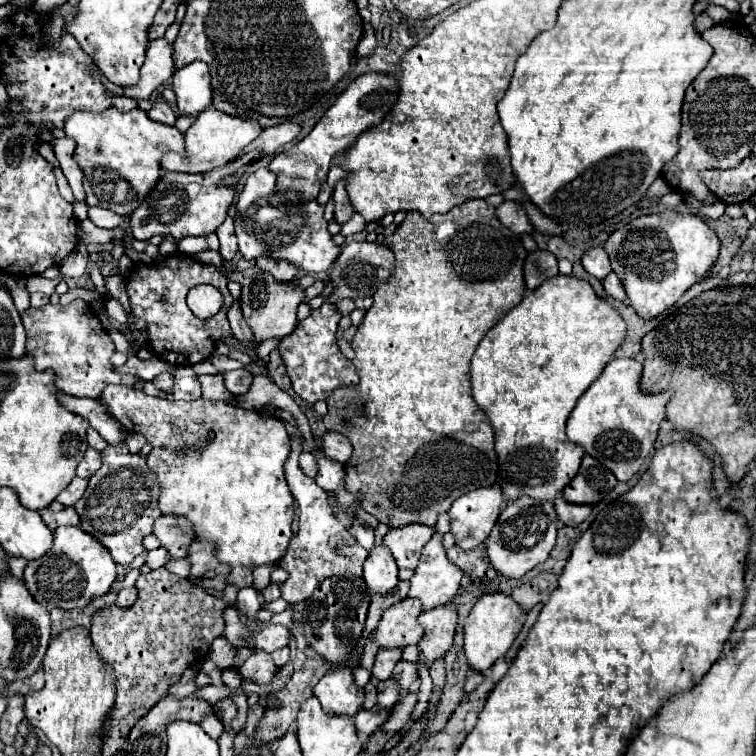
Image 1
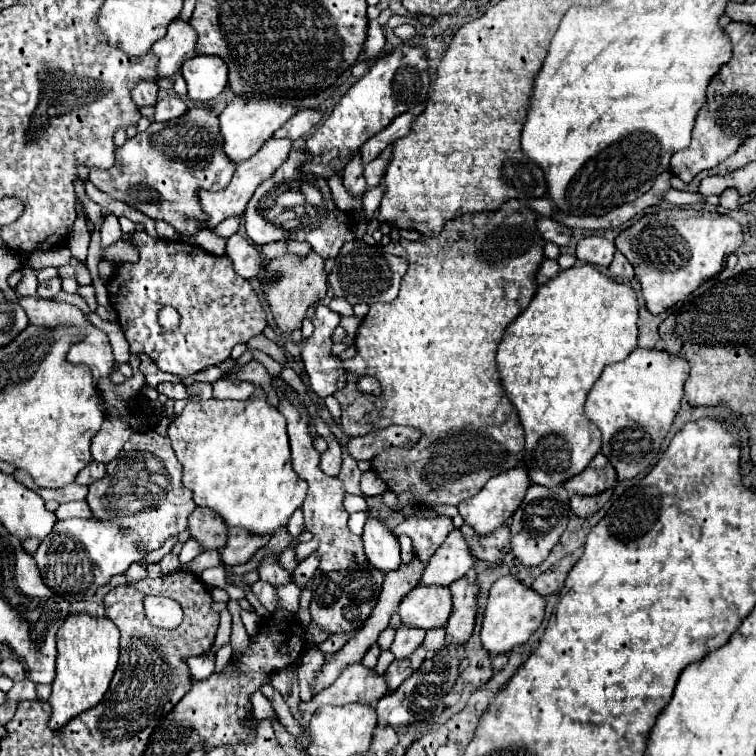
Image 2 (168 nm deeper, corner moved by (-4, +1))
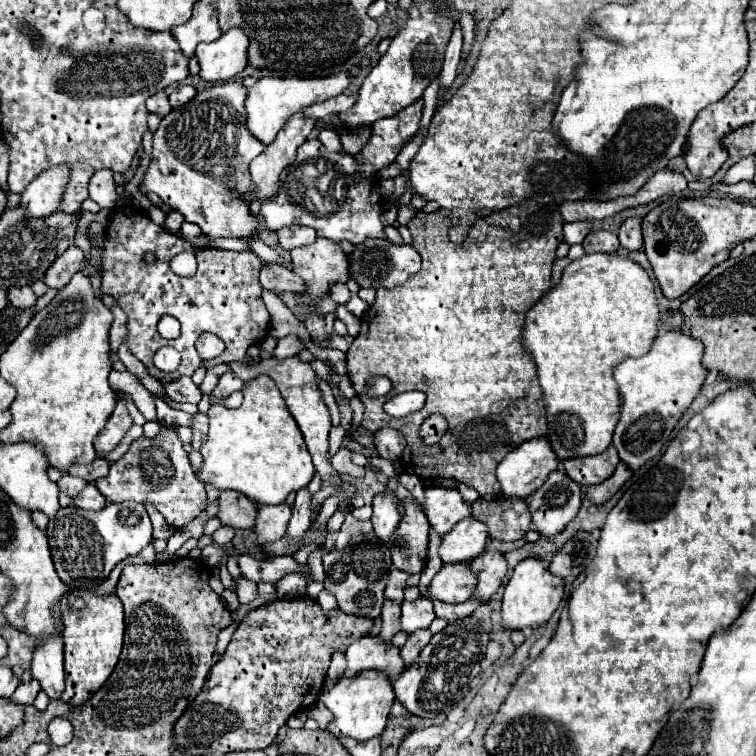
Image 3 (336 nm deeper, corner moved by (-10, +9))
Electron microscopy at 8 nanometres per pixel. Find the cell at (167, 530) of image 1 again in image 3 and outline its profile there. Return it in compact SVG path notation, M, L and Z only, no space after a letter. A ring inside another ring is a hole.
M223 491L219 495L219 511L217 517L223 525L233 529L251 529L257 515L257 505L251 503L245 495L235 491Z

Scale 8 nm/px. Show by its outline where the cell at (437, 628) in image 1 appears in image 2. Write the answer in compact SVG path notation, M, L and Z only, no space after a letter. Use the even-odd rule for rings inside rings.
M461 577L449 589L453 595L453 613L451 613L445 629L449 635L449 643L461 645L473 633L473 625L475 625L475 617L477 617L479 585L475 581L471 583L467 577Z

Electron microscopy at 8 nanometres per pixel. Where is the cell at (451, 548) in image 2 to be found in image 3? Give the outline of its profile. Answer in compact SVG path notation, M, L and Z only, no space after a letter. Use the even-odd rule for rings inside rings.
M467 517L459 521L455 529L451 529L447 535L443 535L439 545L439 557L445 565L467 563L485 549L485 541L487 541L487 527L481 521Z

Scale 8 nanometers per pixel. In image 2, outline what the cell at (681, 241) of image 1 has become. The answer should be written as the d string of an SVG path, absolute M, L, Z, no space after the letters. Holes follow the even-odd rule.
M681 207L649 213L615 239L617 249L635 267L635 277L643 287L643 299L653 315L667 311L693 293L703 281L715 277L725 267L725 259L737 251L741 243L741 225L729 215Z

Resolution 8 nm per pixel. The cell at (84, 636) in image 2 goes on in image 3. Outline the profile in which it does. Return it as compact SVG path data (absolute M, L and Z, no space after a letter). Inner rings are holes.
M71 591L61 599L61 615L65 625L65 691L61 699L71 707L79 707L103 687L119 661L125 631L123 605L115 593L95 597L89 591Z

